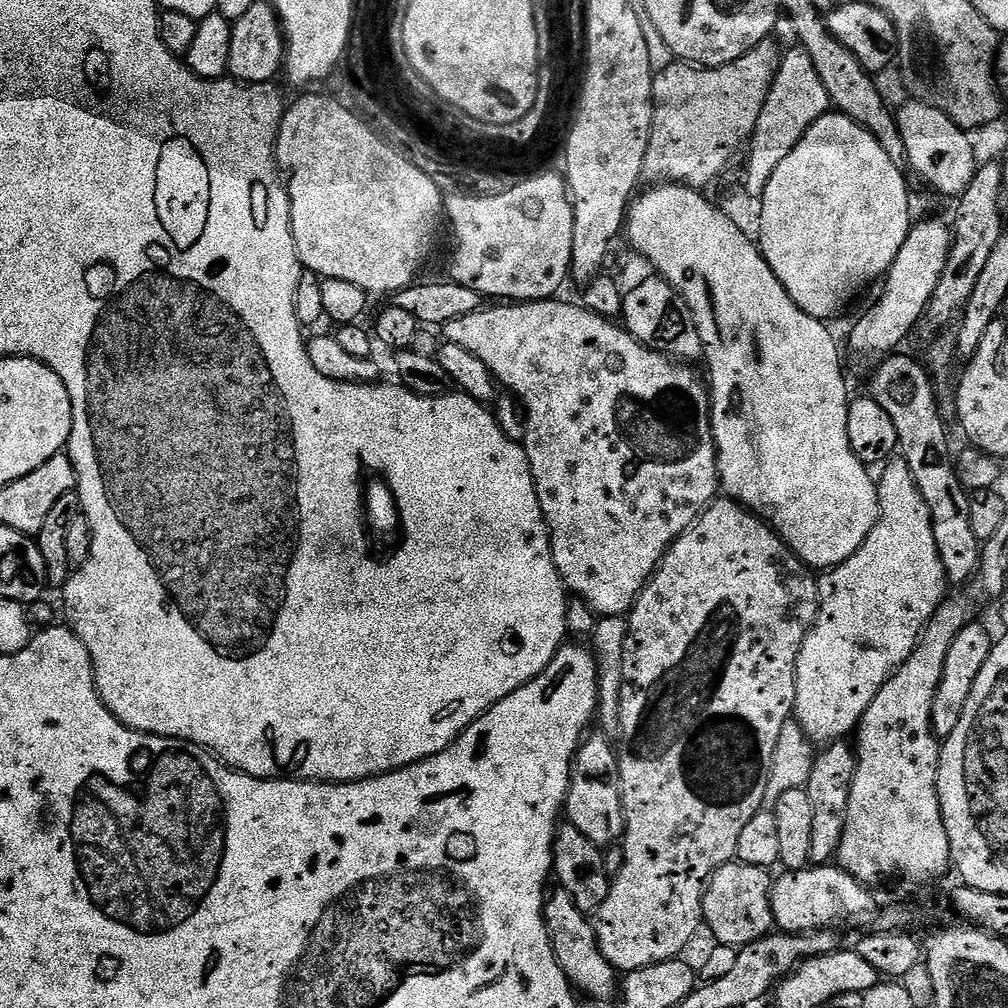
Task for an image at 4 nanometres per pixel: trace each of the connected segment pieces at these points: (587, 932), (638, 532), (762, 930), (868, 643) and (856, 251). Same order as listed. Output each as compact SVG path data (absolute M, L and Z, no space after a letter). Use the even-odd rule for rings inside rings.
M563 890L549 895L544 901L544 921L552 949L556 955L558 966L564 971L564 976L577 993L589 996L592 1000L608 1000L618 992L618 972L602 954L596 945L596 930L593 921ZM617 976L617 980L616 980Z
M553 298L551 300L534 300L531 302L500 302L497 303L497 308L488 308L488 306L481 306L474 314L462 314L462 318L454 318L449 324L443 325L442 336L447 343L454 346L462 346L466 350L470 350L470 354L474 354L474 358L478 358L478 362L485 364L491 371L493 377L497 381L500 380L517 396L518 399L524 403L524 437L522 443L524 445L524 452L528 456L530 462L530 470L532 477L536 483L536 493L538 494L538 502L542 506L542 514L544 521L548 527L548 537L550 538L550 546L552 547L552 561L558 570L558 574L564 580L564 587L573 597L579 598L586 603L588 607L595 613L597 617L618 616L623 617L625 614L632 611L632 604L636 601L636 595L647 586L648 581L652 579L652 574L655 572L657 565L663 558L668 547L680 537L680 535L695 522L697 516L717 499L718 489L720 488L720 471L716 465L716 443L712 437L712 414L708 402L708 385L705 377L700 376L695 372L695 367L689 366L684 362L677 362L671 356L663 356L661 352L651 352L651 350L640 344L632 335L629 334L619 323L607 320L604 316L594 314L589 308L576 304L563 304L560 298Z
M739 862L723 864L713 872L704 890L703 923L719 943L743 946L773 931L772 882L773 877L765 869Z
M892 458L883 465L882 471L884 473L878 476L878 522L856 553L819 577L820 609L798 654L794 720L816 746L841 741L860 723L880 687L910 658L928 620L946 599L944 587L950 584L934 542L930 512L910 474L908 463L903 458Z
M832 110L814 121L798 146L770 174L770 182L766 182L764 195L758 200L758 247L786 294L814 319L831 321L835 312L842 311L867 284L879 281L898 258L898 250L902 250L914 223L908 205L910 190L900 171L901 165L893 162L861 124Z

